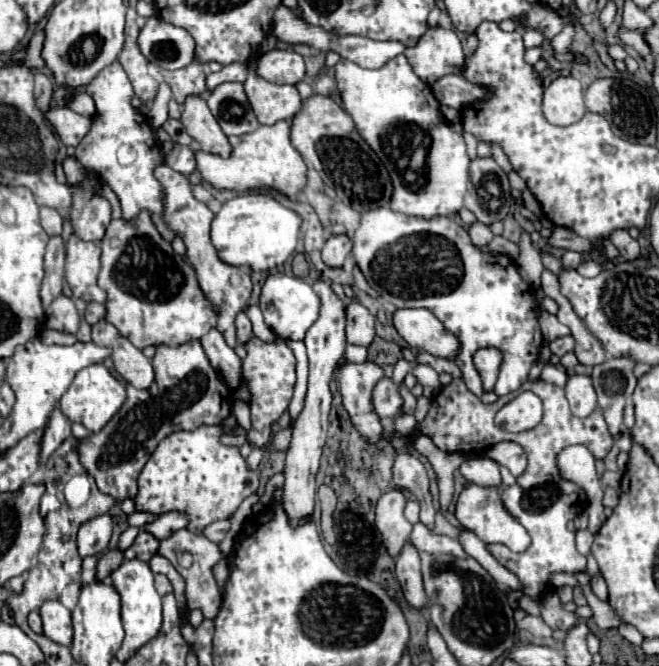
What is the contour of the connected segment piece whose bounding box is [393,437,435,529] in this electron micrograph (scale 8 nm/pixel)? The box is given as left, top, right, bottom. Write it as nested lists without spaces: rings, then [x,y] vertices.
[[[395,439],[393,447],[397,449],[397,459],[393,465],[393,481],[399,489],[411,491],[417,495],[419,505],[421,505],[421,523],[427,529],[433,529],[433,521],[435,521],[435,507],[431,503],[431,495],[429,495],[429,479],[427,479],[427,471],[423,467],[423,463],[419,461],[419,457],[415,453],[409,453],[409,445],[407,439]]]

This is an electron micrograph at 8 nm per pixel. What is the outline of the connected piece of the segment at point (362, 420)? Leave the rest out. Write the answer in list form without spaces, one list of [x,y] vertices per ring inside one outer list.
[[[347,363],[339,371],[335,371],[335,379],[343,397],[343,407],[347,409],[355,429],[369,443],[377,443],[383,435],[381,419],[375,413],[371,401],[371,391],[381,377],[383,369],[375,363]]]

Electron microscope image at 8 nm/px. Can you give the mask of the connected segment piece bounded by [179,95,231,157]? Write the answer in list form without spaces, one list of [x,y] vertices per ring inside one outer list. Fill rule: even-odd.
[[[189,95],[183,103],[183,113],[179,117],[187,133],[201,145],[207,153],[217,153],[221,157],[229,157],[231,145],[227,135],[221,131],[217,119],[207,107],[207,101],[199,95]]]

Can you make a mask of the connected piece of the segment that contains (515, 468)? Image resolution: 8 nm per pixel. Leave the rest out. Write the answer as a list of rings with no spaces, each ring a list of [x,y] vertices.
[[[501,441],[497,445],[493,445],[487,451],[487,457],[491,457],[493,461],[497,461],[499,465],[505,465],[513,477],[523,475],[525,467],[527,467],[527,455],[523,451],[523,447],[519,443],[511,443],[511,441]]]

